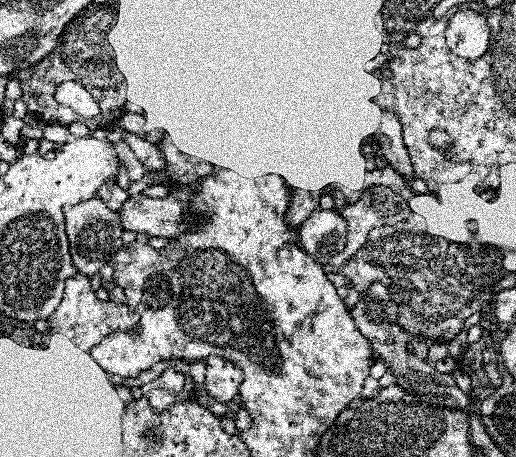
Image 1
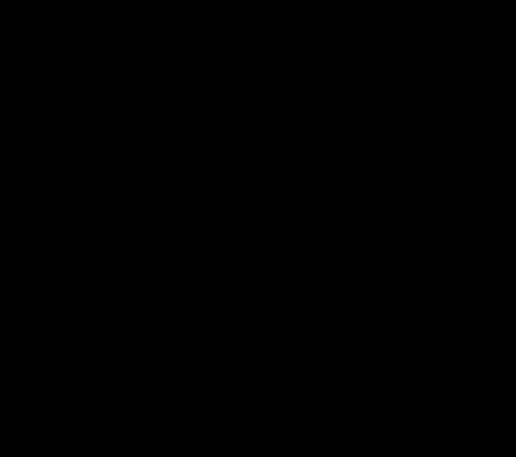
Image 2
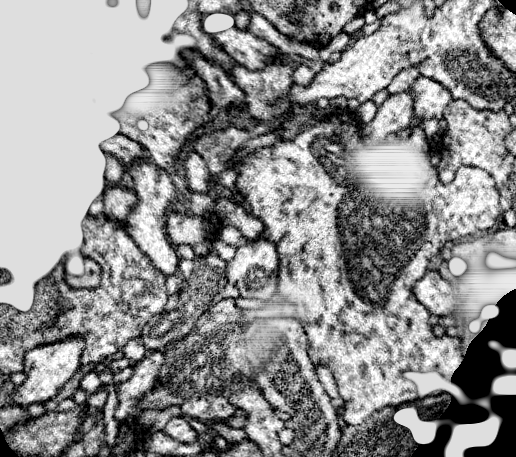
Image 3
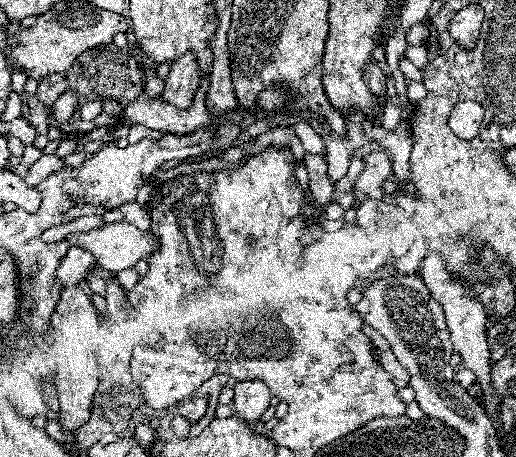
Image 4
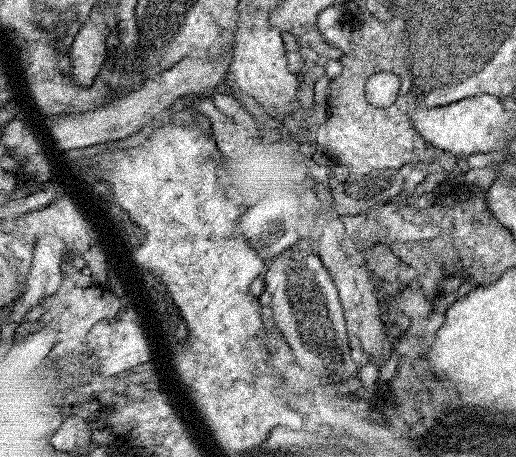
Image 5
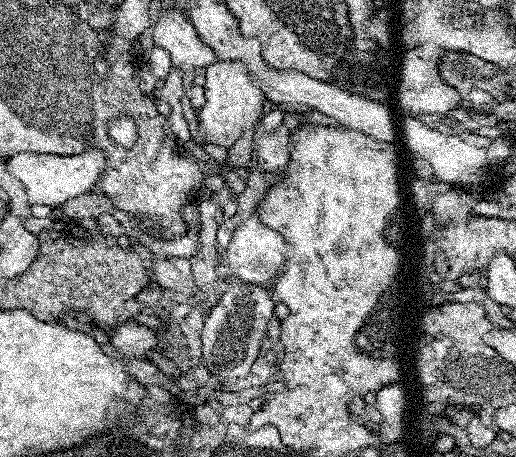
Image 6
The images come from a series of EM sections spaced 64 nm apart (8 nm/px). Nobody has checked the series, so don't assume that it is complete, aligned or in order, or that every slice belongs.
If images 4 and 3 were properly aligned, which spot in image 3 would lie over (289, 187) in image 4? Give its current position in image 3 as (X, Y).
(243, 184)

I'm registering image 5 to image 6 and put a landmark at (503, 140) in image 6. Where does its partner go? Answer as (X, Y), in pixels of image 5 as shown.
(14, 124)

